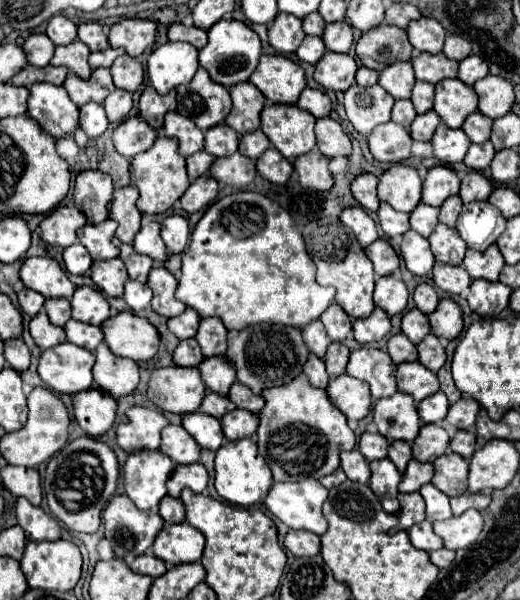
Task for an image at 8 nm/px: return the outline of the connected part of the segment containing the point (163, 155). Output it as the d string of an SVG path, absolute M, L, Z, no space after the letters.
M159 136L151 150L141 152L131 160L131 184L139 190L137 208L141 212L159 214L173 206L175 200L179 200L189 186L189 178L185 172L185 158L177 152L177 140Z

